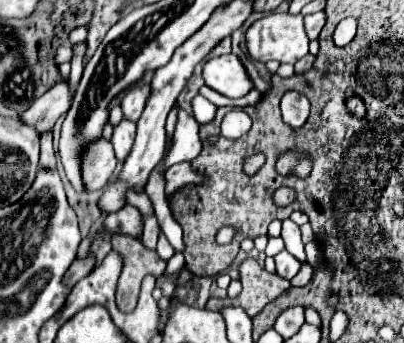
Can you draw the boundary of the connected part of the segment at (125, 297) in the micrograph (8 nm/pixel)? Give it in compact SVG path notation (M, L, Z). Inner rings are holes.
M112 233L112 247L118 249L126 257L124 269L122 269L122 275L118 281L116 303L118 303L120 311L130 313L136 307L142 279L148 273L160 277L166 269L166 261L160 259L156 251L144 247L144 243L140 239L132 239L130 235Z

